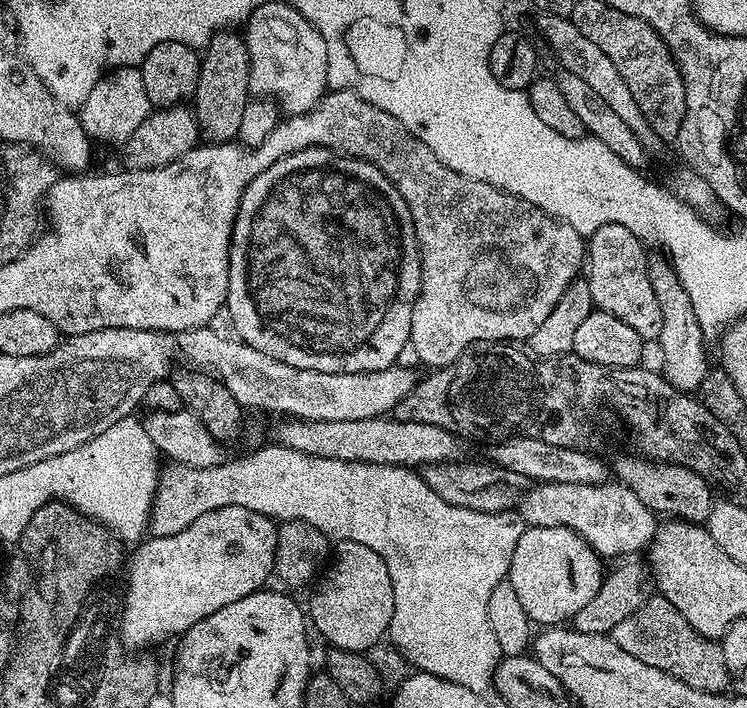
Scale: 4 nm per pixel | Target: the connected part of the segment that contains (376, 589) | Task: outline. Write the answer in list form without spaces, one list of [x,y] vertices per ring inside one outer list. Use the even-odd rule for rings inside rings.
[[[349,540],[335,541],[334,551],[315,586],[306,603],[306,616],[311,627],[315,631],[317,628],[331,647],[364,654],[369,651],[367,648],[385,639],[394,614],[394,586],[386,562],[370,546]]]

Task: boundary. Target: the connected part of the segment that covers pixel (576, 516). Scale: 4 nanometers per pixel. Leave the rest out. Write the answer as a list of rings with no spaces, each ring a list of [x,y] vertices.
[[[571,482],[533,483],[518,505],[520,517],[530,528],[562,526],[574,530],[601,558],[643,553],[658,527],[655,512],[638,499],[638,494],[619,482],[574,485]]]

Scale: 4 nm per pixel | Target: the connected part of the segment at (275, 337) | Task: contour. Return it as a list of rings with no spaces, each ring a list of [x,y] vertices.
[[[303,148],[281,160],[275,160],[246,186],[232,227],[232,245],[228,251],[226,316],[228,312],[233,326],[236,327],[235,335],[245,344],[254,346],[254,350],[262,350],[262,354],[278,362],[286,362],[286,366],[294,366],[298,370],[318,370],[326,374],[386,370],[393,367],[399,361],[396,359],[409,347],[410,314],[419,293],[420,247],[416,241],[410,210],[402,194],[398,194],[386,174],[382,174],[382,170],[378,170],[378,166],[374,166],[369,160],[344,156],[328,148]]]

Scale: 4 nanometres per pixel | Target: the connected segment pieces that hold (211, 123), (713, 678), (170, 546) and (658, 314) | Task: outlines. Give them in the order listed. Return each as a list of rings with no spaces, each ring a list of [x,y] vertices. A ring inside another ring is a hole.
[[[221,30],[212,36],[208,47],[200,56],[200,73],[194,93],[196,124],[201,137],[214,144],[227,144],[238,137],[238,126],[242,126],[242,113],[250,99],[248,75],[250,54],[243,35],[236,30]]]
[[[659,594],[653,595],[640,609],[622,619],[610,635],[615,644],[626,650],[626,654],[634,654],[634,658],[646,662],[646,666],[655,666],[686,682],[686,686],[707,692],[720,692],[723,689],[726,669],[720,656],[719,643],[694,631],[686,618],[674,610],[672,603]]]
[[[222,506],[218,510],[210,510],[206,514],[202,514],[202,518],[194,518],[194,522],[190,522],[190,526],[186,526],[186,530],[178,530],[178,534],[170,534],[169,536],[152,536],[143,542],[135,545],[133,554],[126,564],[126,591],[122,596],[122,611],[118,621],[120,630],[120,639],[125,645],[132,650],[146,650],[150,644],[160,644],[163,640],[179,638],[184,635],[186,630],[190,630],[190,626],[194,626],[202,618],[206,618],[210,614],[214,614],[214,610],[222,610],[222,606],[230,606],[230,602],[238,602],[238,598],[246,598],[250,594],[261,591],[265,587],[264,584],[268,578],[273,575],[275,566],[275,544],[276,544],[277,525],[274,523],[273,517],[263,516],[254,510],[246,510],[246,506]]]
[[[598,226],[598,230],[594,230],[594,234],[586,240],[586,279],[590,286],[590,298],[599,311],[622,318],[626,326],[638,330],[644,341],[656,342],[662,330],[662,306],[658,306],[658,298],[654,298],[654,286],[650,286],[650,256],[644,251],[644,241],[626,230],[626,226]]]

